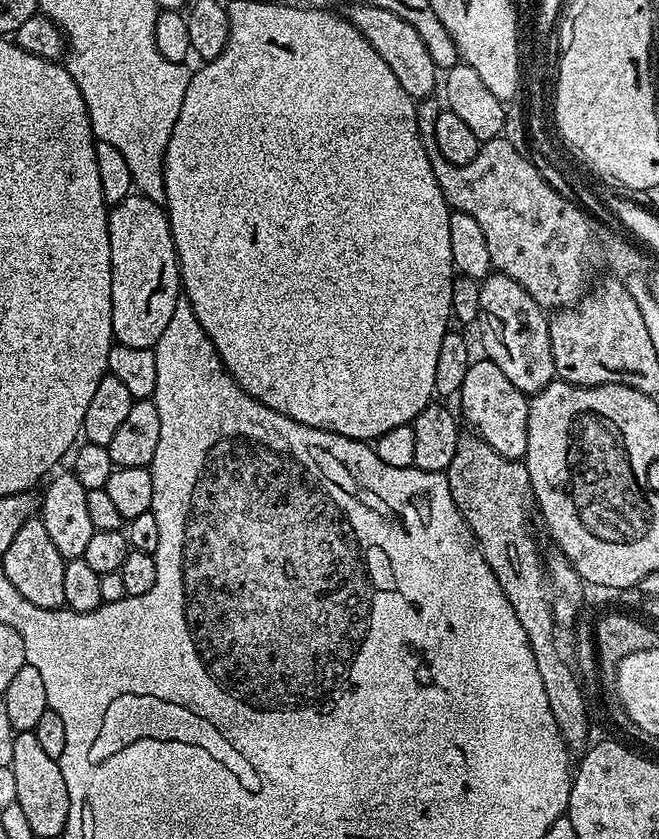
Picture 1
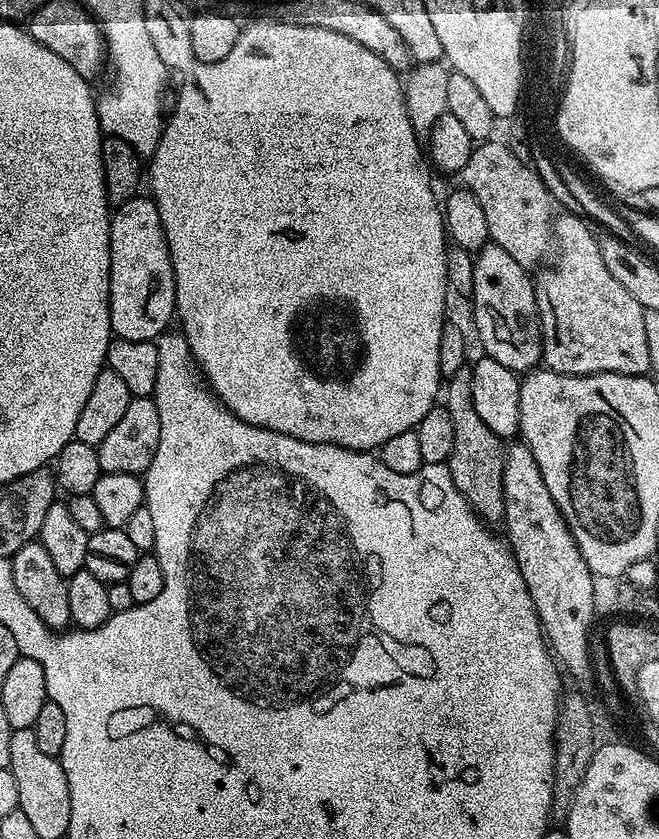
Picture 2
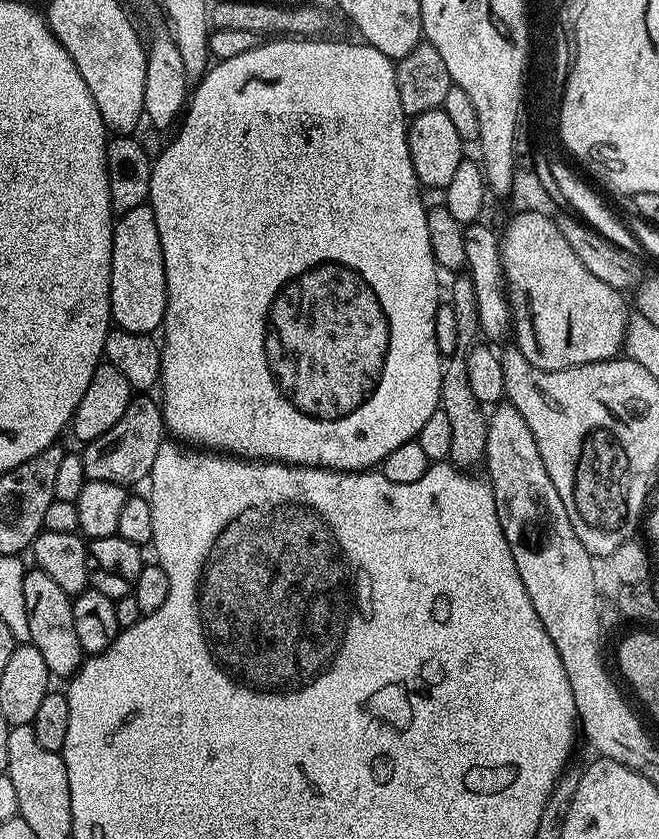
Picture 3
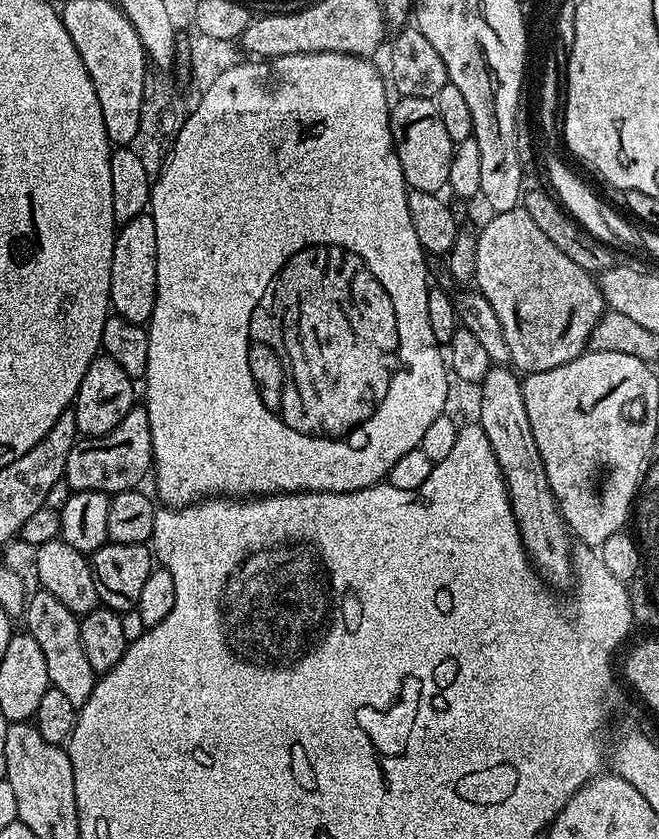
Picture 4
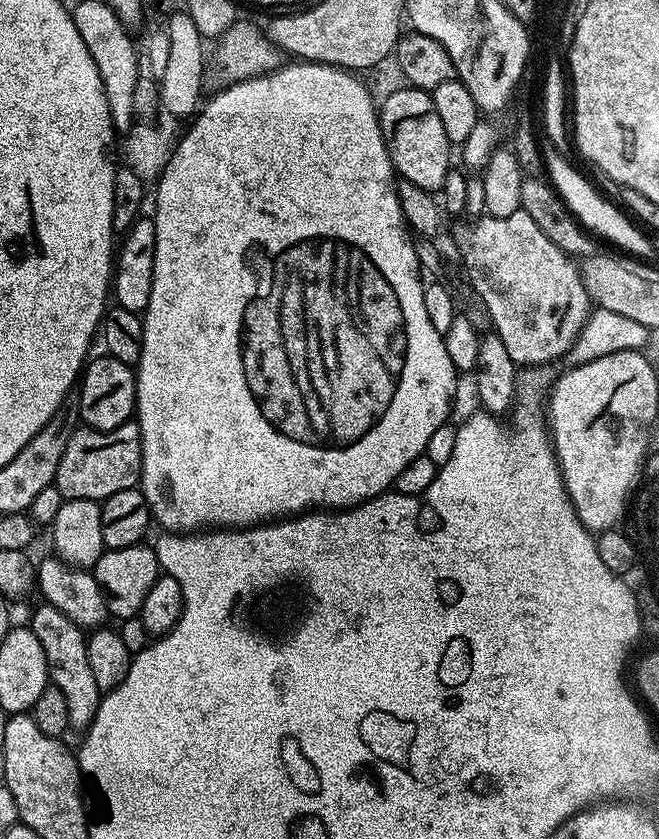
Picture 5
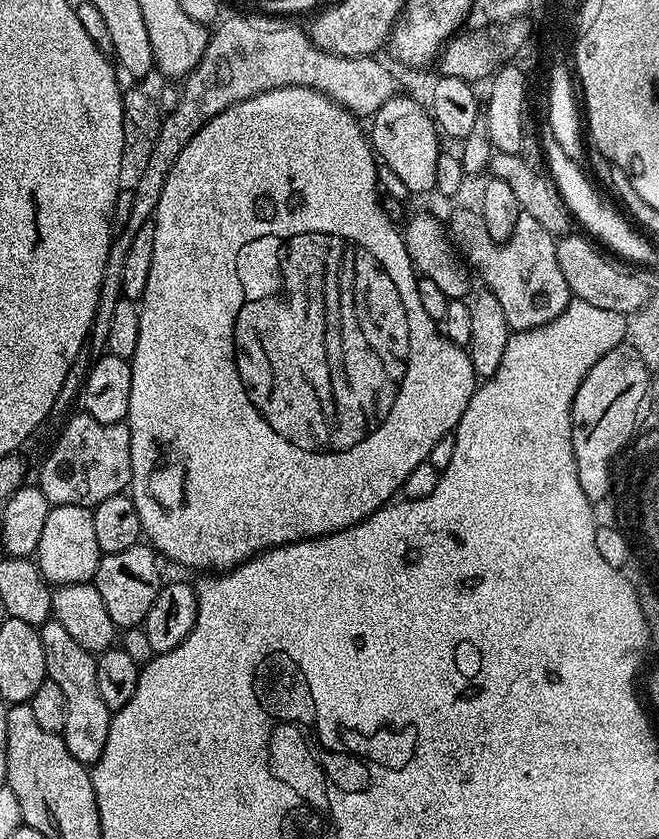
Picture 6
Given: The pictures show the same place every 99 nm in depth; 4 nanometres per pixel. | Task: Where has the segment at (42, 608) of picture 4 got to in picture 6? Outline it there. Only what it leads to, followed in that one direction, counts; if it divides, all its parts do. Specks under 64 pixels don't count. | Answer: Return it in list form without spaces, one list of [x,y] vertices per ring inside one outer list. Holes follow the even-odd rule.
[[[49,619],[38,631],[42,642],[42,654],[46,658],[47,679],[58,682],[66,693],[66,726],[62,733],[66,742],[66,750],[78,758],[85,766],[95,766],[102,758],[102,750],[106,746],[106,734],[110,732],[112,712],[102,702],[102,694],[98,694],[98,678],[96,677],[97,657],[91,652],[82,650],[73,636],[62,626],[62,622]]]

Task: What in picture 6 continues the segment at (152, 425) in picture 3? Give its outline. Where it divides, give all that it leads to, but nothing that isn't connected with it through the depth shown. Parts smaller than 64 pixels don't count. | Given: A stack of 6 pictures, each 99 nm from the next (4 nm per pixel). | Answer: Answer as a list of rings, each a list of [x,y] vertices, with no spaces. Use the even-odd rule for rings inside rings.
[[[80,410],[77,416],[69,415],[56,445],[48,452],[44,465],[40,468],[38,487],[46,494],[49,505],[69,504],[93,509],[97,504],[106,502],[106,498],[121,495],[131,485],[132,471],[130,470],[130,430],[127,423],[107,424],[98,422],[98,418],[90,418],[88,413]]]

